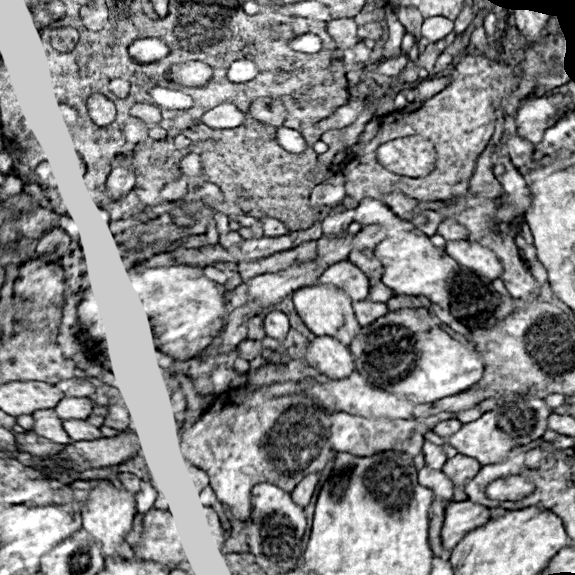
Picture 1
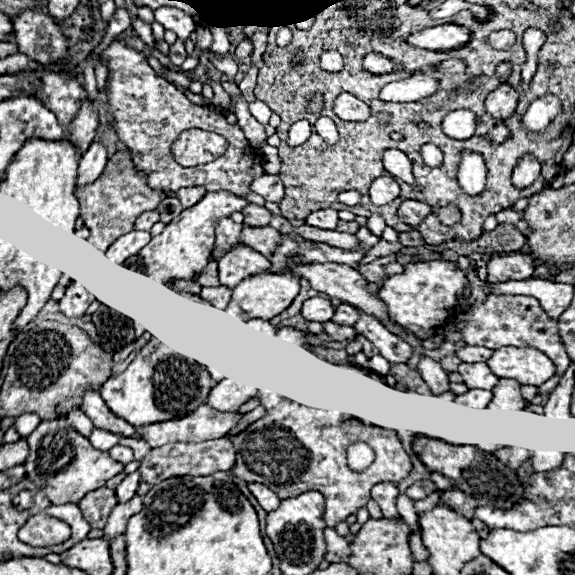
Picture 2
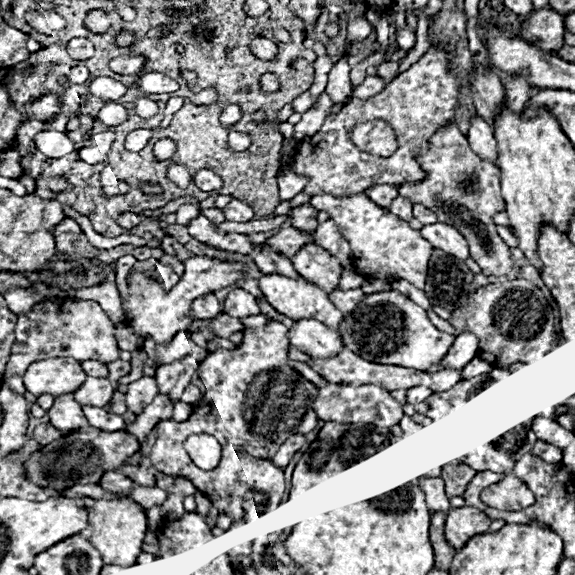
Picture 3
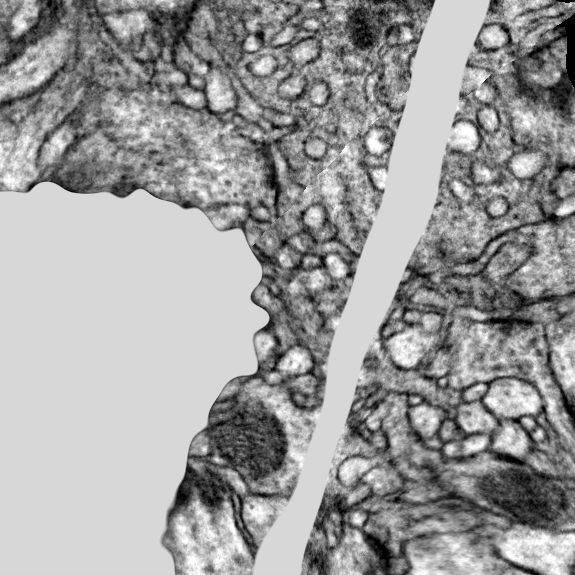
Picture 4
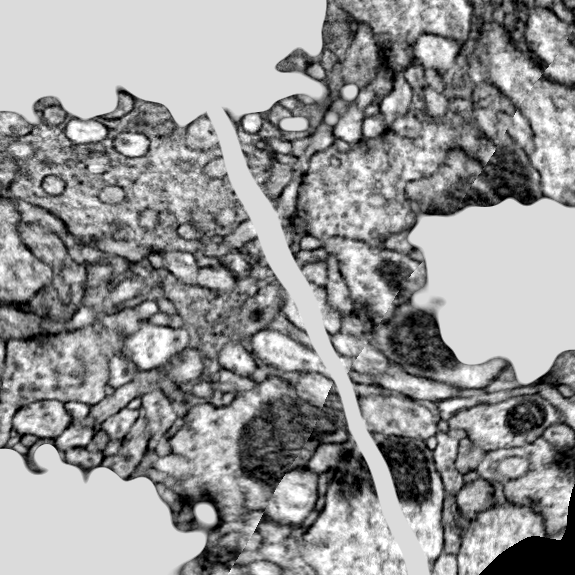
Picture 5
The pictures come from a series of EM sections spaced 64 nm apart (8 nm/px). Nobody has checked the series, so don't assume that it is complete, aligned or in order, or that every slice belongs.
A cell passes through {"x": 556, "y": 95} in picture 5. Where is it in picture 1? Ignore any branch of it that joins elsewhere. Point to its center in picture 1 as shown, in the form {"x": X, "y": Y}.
{"x": 573, "y": 229}

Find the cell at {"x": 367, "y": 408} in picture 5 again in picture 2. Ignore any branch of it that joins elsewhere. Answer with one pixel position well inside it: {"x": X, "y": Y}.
{"x": 212, "y": 456}

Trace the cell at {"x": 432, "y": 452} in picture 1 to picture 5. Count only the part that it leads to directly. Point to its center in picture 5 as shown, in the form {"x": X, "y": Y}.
{"x": 445, "y": 454}

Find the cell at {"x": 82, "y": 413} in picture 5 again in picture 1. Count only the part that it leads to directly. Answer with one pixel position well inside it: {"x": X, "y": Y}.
{"x": 79, "y": 387}

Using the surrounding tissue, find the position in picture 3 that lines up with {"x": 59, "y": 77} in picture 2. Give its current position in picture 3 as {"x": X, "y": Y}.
{"x": 519, "y": 66}

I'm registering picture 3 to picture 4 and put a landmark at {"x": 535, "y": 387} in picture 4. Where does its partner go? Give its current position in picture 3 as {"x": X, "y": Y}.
{"x": 31, "y": 367}

